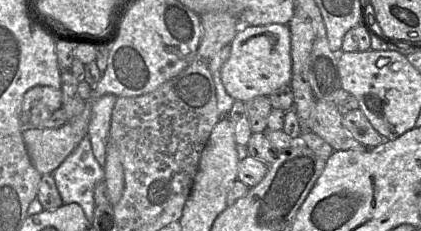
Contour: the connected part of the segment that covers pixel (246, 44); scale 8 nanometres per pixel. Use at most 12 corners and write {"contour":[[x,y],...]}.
{"contour":[[242,25],[221,67],[235,100],[290,84],[288,25]]}

